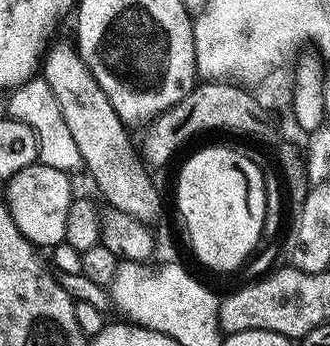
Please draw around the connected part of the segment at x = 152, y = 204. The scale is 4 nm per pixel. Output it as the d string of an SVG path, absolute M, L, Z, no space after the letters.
M51 46L42 60L41 78L46 80L48 89L56 96L60 104L60 113L64 113L64 121L72 138L80 148L80 157L85 170L90 170L94 183L100 194L106 198L109 206L120 209L120 213L128 213L136 221L147 225L162 211L162 199L158 196L158 187L150 180L147 164L134 152L130 144L127 124L112 109L112 101L108 101L108 93L100 89L98 82L81 57L77 46Z

